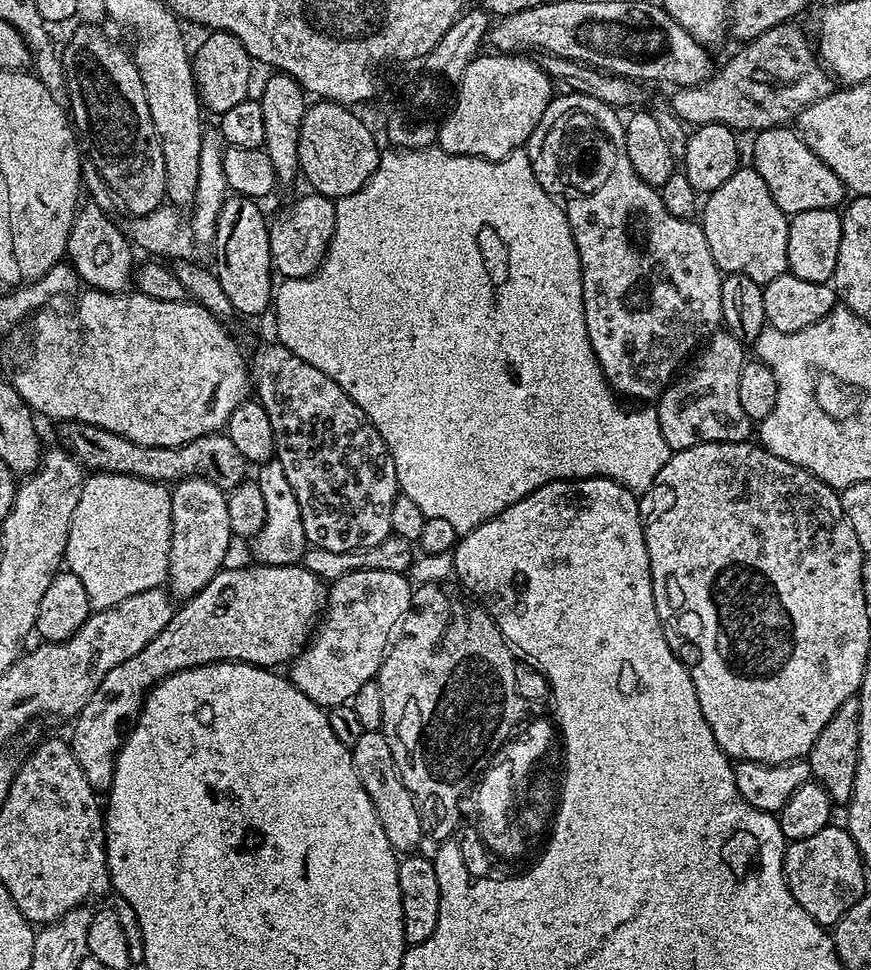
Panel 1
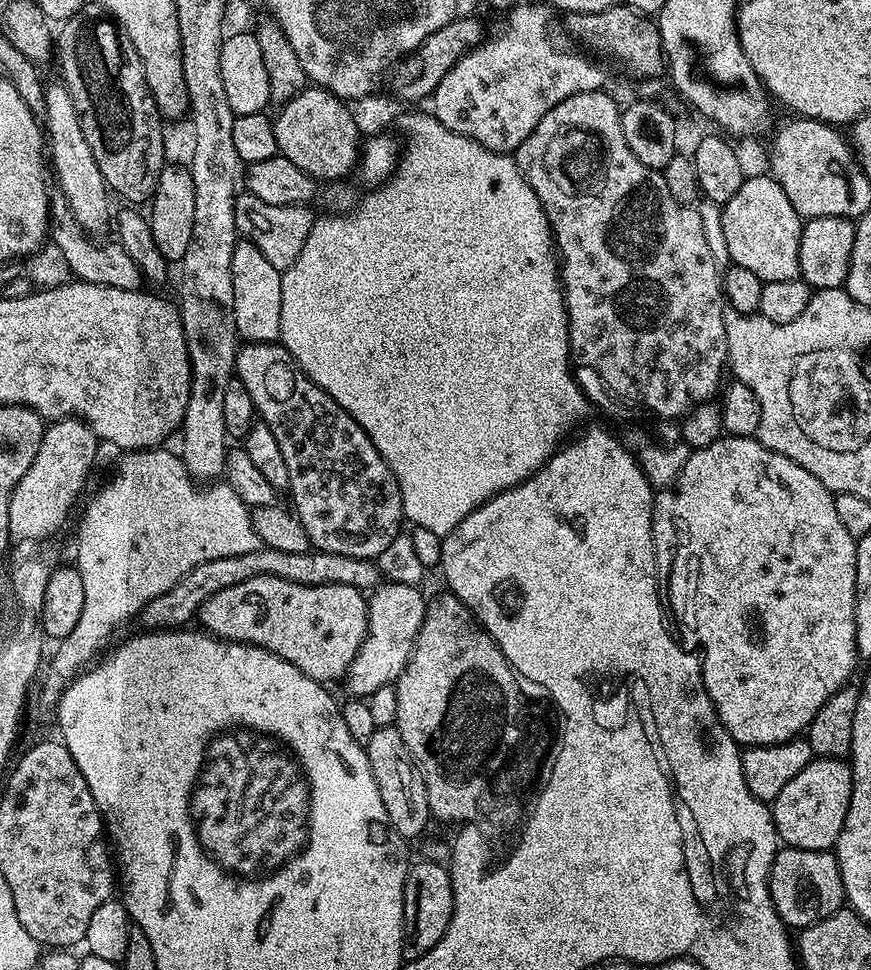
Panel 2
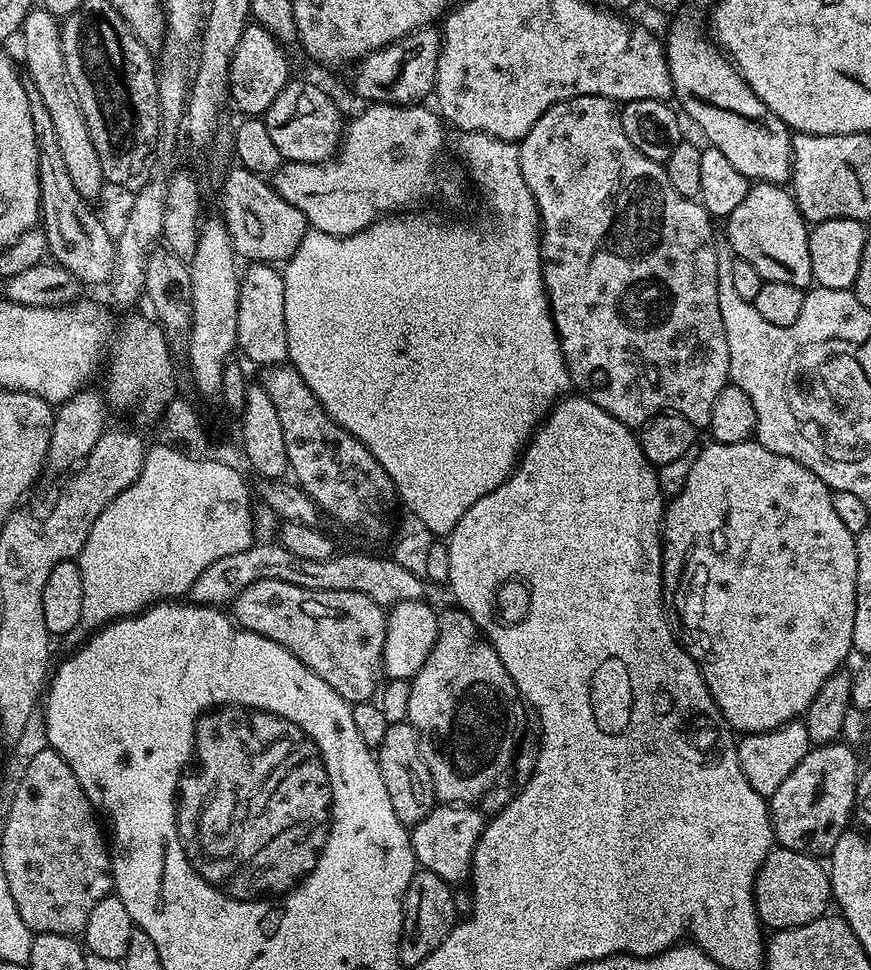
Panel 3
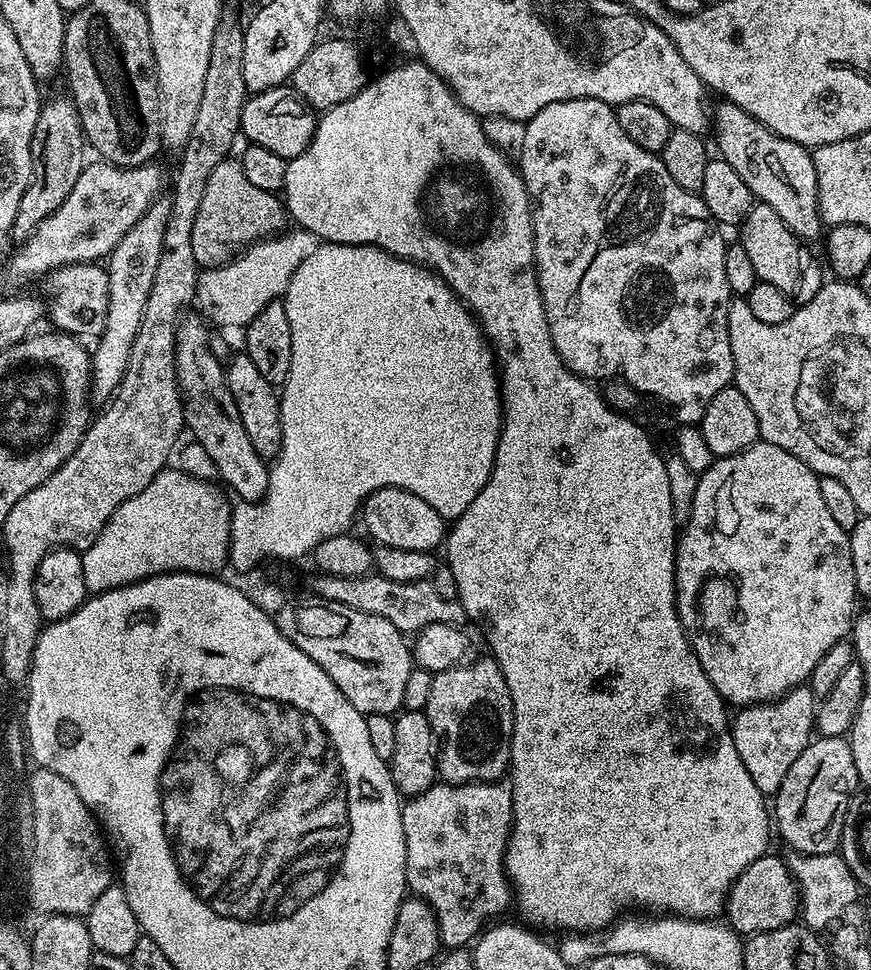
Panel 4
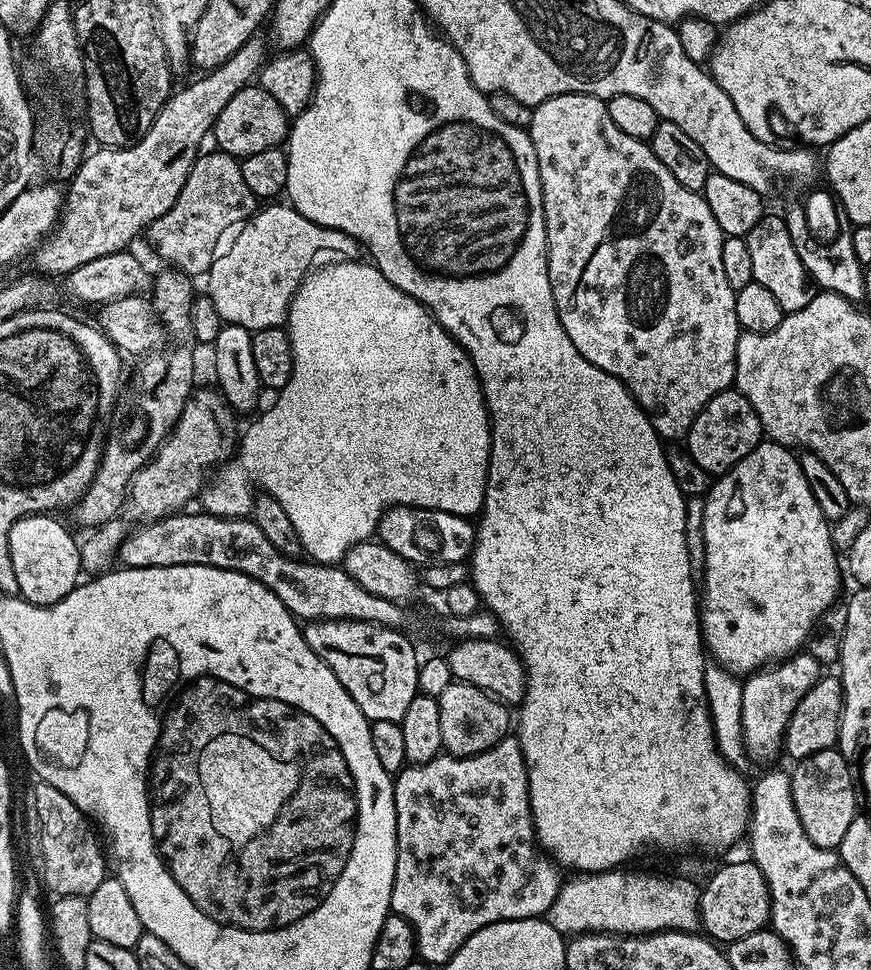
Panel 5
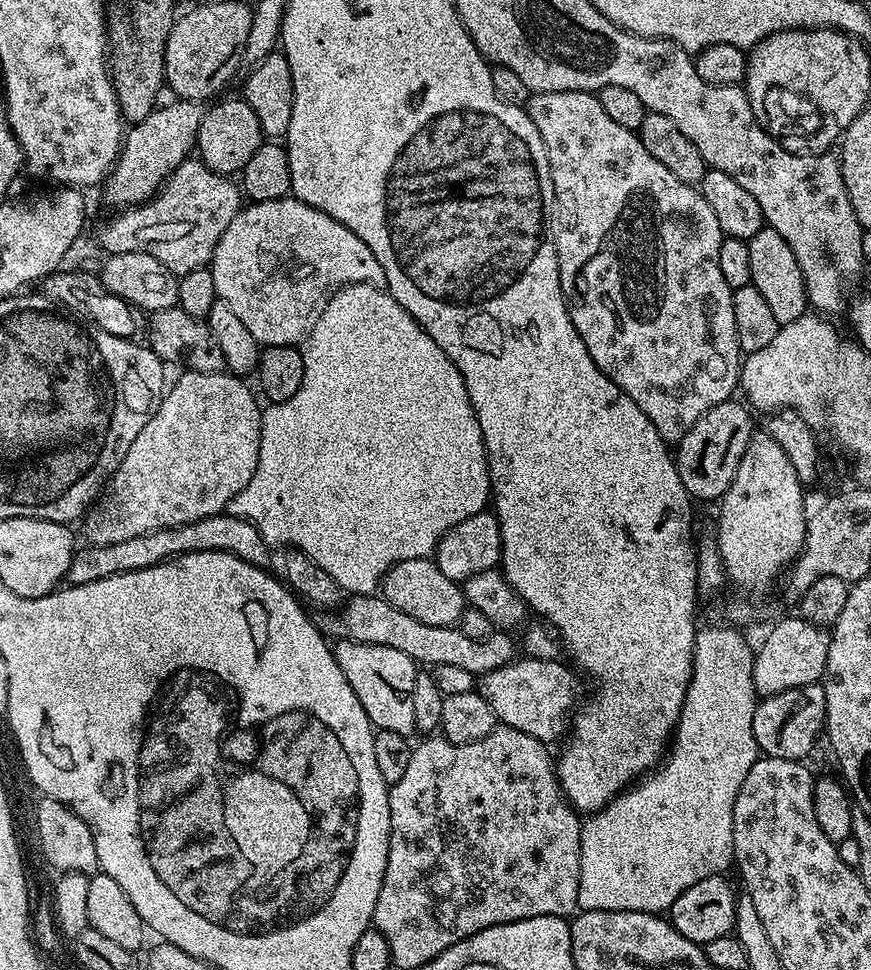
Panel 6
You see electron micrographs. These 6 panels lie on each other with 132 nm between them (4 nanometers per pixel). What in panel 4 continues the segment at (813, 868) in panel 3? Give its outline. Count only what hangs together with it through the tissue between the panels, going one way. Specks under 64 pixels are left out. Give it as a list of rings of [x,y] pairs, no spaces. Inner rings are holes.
[[[765,854],[762,858],[750,862],[750,866],[746,866],[742,874],[738,874],[738,878],[732,883],[732,889],[728,891],[726,920],[741,937],[747,938],[756,936],[759,932],[778,930],[797,919],[800,911],[800,892],[796,889],[796,879],[788,869],[787,859],[779,860],[772,855]]]

